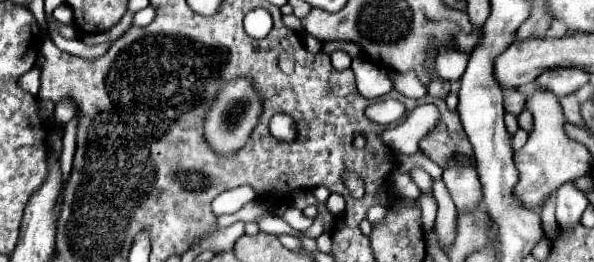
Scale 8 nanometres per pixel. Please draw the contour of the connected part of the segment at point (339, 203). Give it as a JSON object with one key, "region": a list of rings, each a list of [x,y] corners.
{"region":[[[331,193],[326,204],[328,210],[335,216],[341,215],[345,210],[345,200],[343,196],[337,193]]]}

